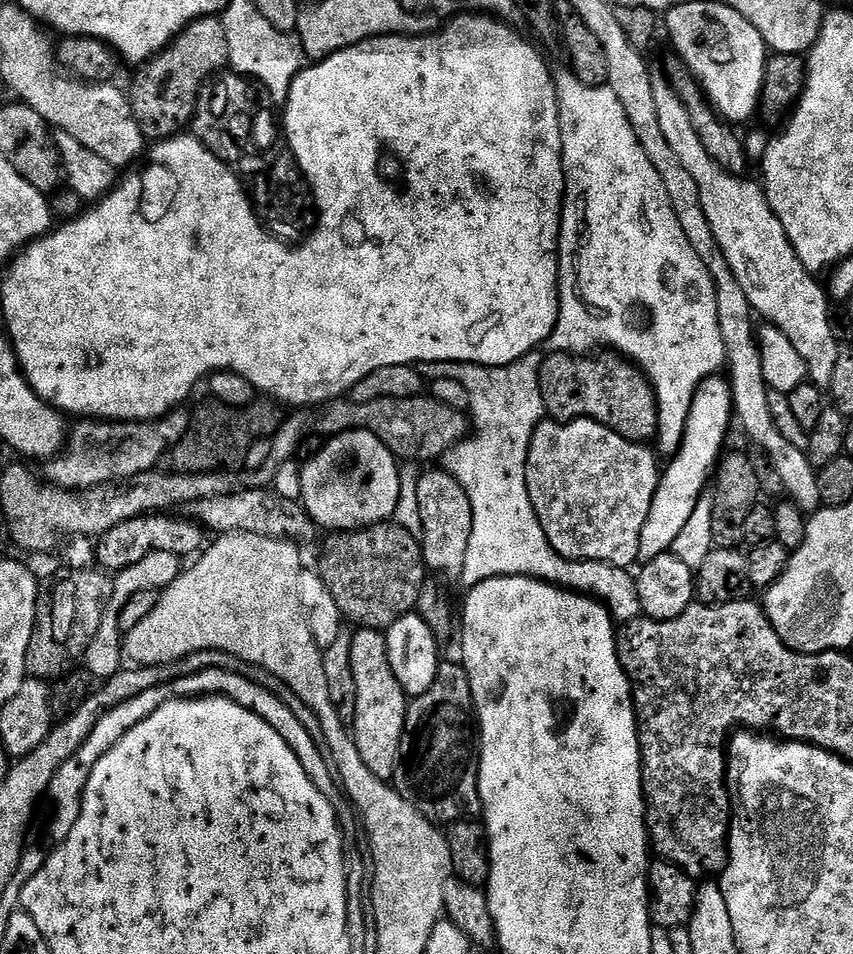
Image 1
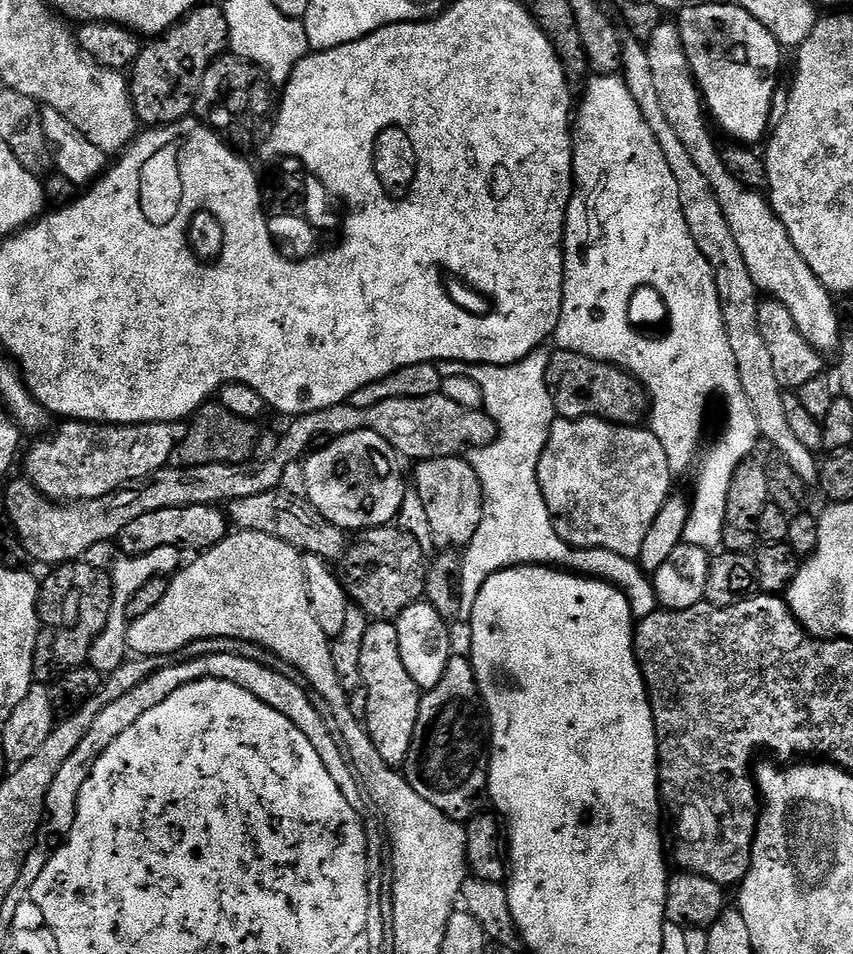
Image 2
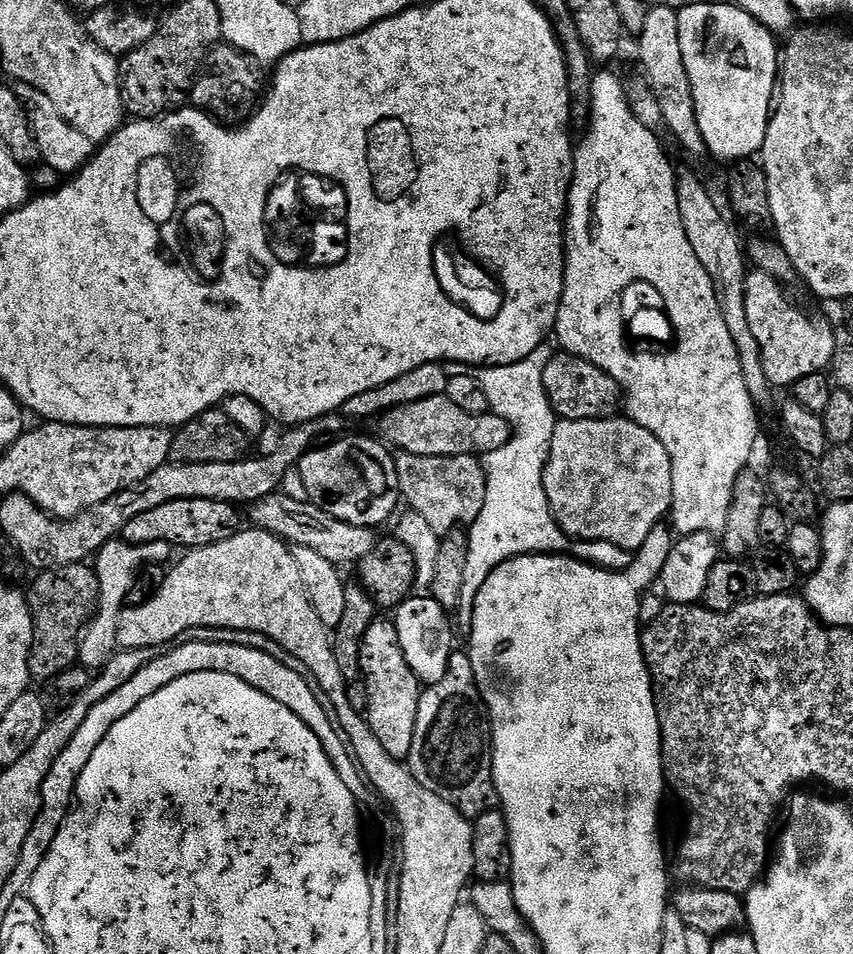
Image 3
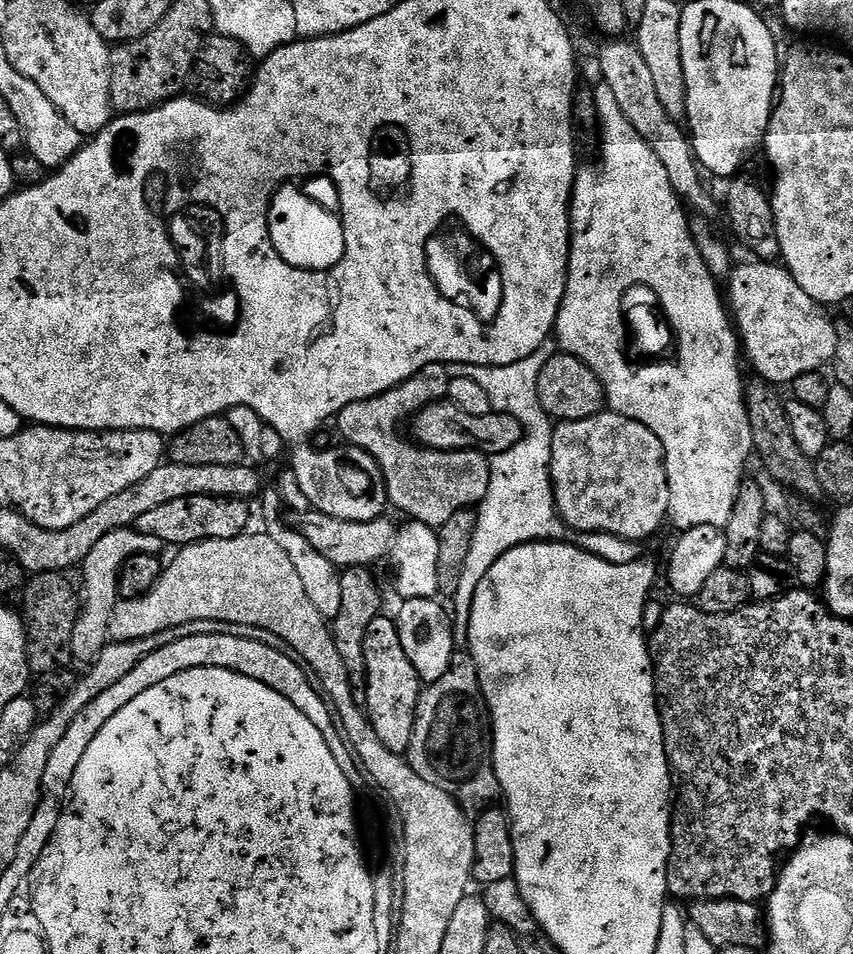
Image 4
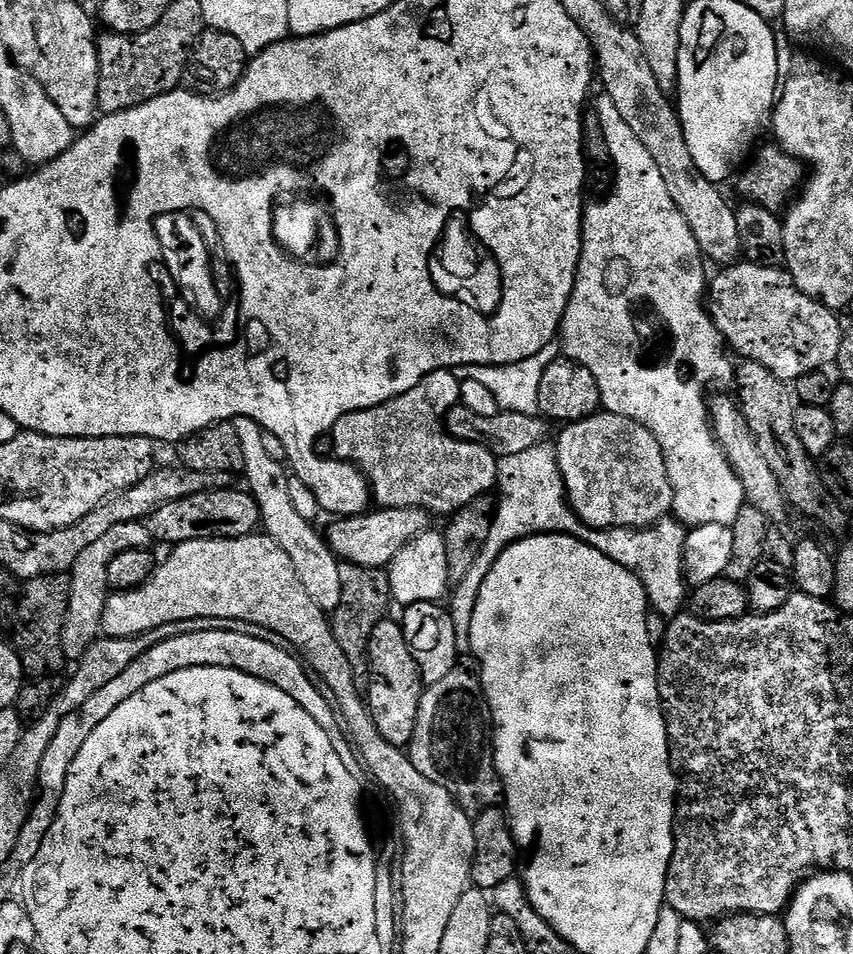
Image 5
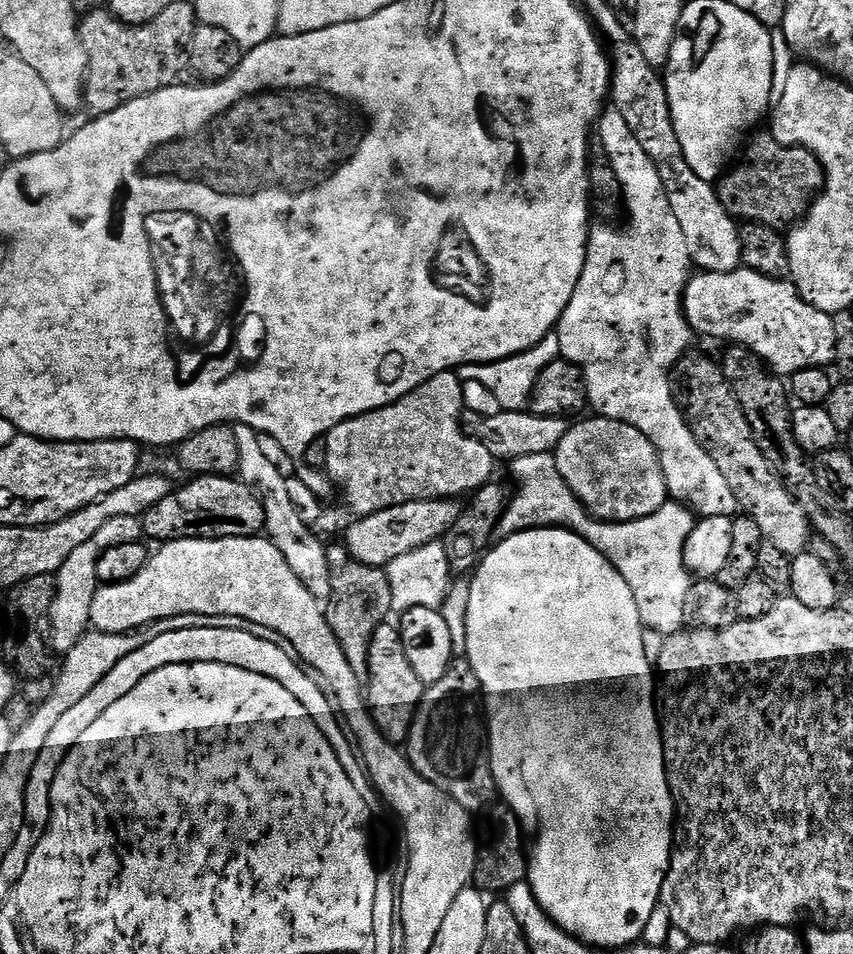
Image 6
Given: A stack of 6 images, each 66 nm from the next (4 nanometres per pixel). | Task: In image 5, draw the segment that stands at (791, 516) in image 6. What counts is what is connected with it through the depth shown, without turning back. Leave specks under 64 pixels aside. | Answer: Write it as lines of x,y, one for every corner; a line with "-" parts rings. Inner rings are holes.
731,395
728,396
716,396
708,400
712,435
716,437
720,449
723,450
724,456
730,462
738,482
742,482
745,501
751,507
762,510
762,514
766,514
769,518
776,518
783,514
784,508
786,509
784,491
782,486
778,486
778,478
774,478
774,470
770,470
770,466
766,466
766,462
754,442
754,434
750,434
750,426
740,412
739,403

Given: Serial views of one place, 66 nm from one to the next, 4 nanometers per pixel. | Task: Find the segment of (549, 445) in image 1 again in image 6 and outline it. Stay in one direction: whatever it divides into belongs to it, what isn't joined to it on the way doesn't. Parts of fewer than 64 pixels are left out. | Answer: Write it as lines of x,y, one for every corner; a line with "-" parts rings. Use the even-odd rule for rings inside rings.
599,414
569,427
555,450
558,470
567,486
596,520
634,522
669,503
668,474
654,442
634,426

